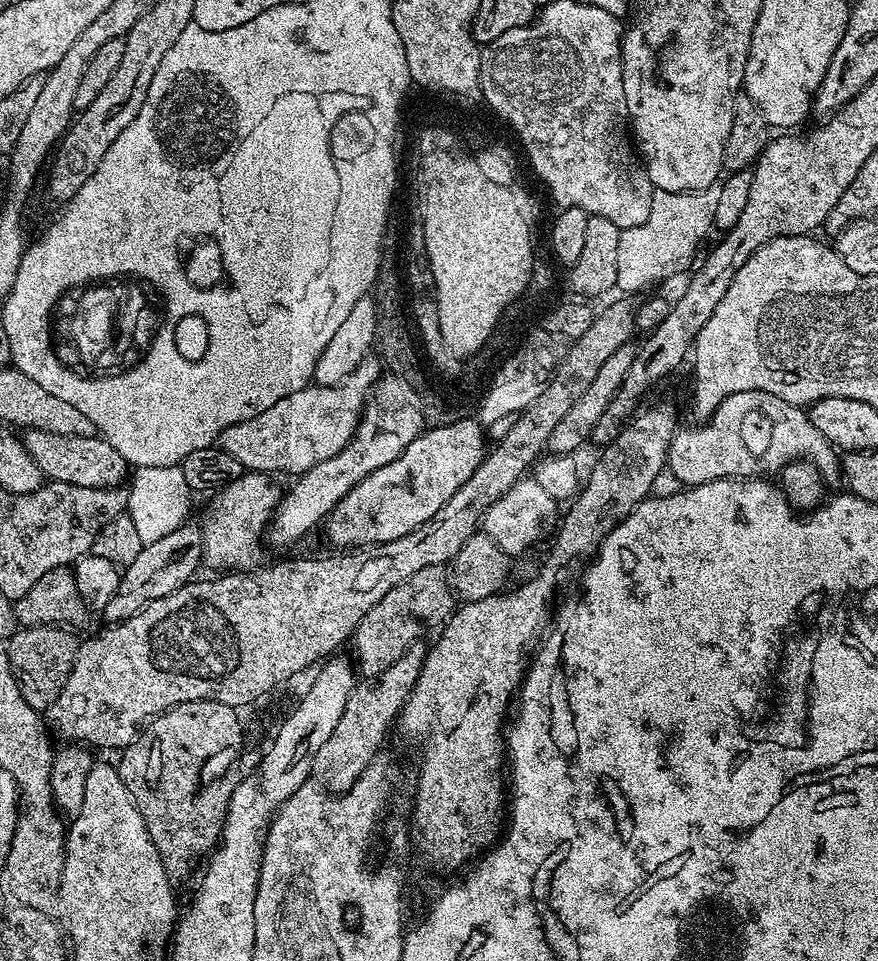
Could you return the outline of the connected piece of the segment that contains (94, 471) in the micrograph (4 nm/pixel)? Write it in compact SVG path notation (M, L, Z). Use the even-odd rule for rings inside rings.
M27 429L22 439L30 458L38 462L38 470L57 484L86 486L87 488L118 488L125 482L124 475L130 472L130 465L110 446L103 436L79 436L78 434L50 434L46 430Z

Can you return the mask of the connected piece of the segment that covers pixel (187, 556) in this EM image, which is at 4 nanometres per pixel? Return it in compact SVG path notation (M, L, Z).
M192 523L180 524L178 530L170 530L166 538L145 544L141 553L121 571L118 590L114 590L114 598L110 598L102 610L109 625L130 619L150 602L174 594L197 575L196 567L201 567L204 558L204 533L199 523Z

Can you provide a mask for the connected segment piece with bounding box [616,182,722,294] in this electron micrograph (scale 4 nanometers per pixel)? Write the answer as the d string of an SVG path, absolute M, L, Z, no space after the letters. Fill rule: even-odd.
M720 182L697 192L653 191L650 218L646 218L642 226L626 228L620 233L616 288L621 293L633 294L632 292L648 288L651 284L682 271L691 262L696 247L704 240L704 235L713 231L721 191Z

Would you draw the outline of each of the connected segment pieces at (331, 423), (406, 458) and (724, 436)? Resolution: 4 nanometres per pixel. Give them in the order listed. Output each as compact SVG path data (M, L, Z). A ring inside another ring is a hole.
M367 358L362 361L341 384L332 388L303 388L282 398L282 402L274 402L270 410L262 410L262 414L222 430L218 446L226 450L226 454L238 458L249 472L299 474L318 466L318 462L326 462L326 458L334 458L334 454L341 452L352 440L360 425L364 405L381 379L382 364L376 360Z
M457 418L450 425L429 427L421 432L394 462L386 462L386 466L362 478L358 486L334 505L322 524L328 531L329 542L336 547L333 549L360 550L356 548L363 544L389 544L434 518L484 461L484 442L486 428L476 418Z
M762 390L730 394L707 422L696 427L700 428L681 427L668 451L667 471L672 471L684 486L711 480L768 478L771 472L779 474L792 460L808 460L828 482L842 472L837 449L810 422L807 411Z

